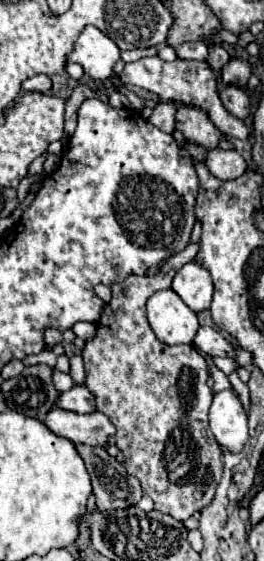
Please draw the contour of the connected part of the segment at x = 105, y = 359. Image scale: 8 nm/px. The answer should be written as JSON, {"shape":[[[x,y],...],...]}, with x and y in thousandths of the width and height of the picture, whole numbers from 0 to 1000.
{"shape":[[[716,433],[670,455],[648,455],[633,469],[602,480],[602,487],[572,494],[496,490],[466,504],[436,504],[420,512],[428,533],[398,544],[383,569],[367,576],[367,601],[322,608],[314,643],[322,643],[322,690],[360,704],[367,733],[398,736],[443,765],[443,797],[458,800],[473,822],[473,836],[489,847],[511,847],[542,868],[542,879],[580,889],[587,907],[610,914],[640,914],[678,929],[716,925],[769,904],[784,904],[814,872],[837,857],[845,822],[837,797],[807,783],[792,768],[784,733],[799,725],[807,701],[784,686],[792,651],[777,636],[731,615],[633,615],[610,611],[572,590],[549,561],[557,533],[610,515],[640,515],[663,487],[701,472],[739,465],[754,447],[754,433]]]}

